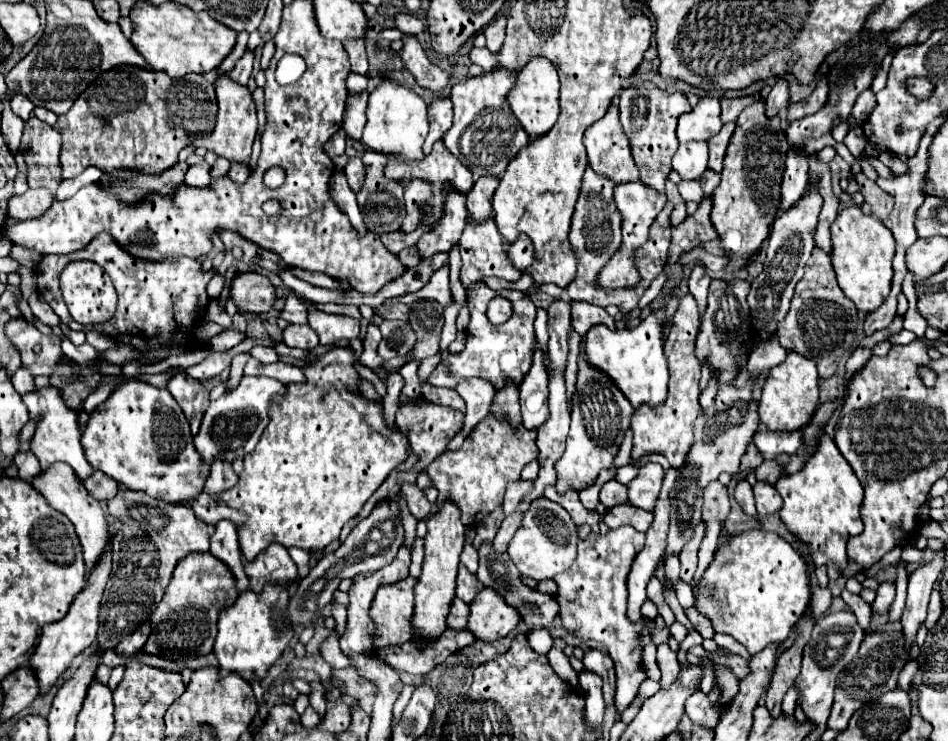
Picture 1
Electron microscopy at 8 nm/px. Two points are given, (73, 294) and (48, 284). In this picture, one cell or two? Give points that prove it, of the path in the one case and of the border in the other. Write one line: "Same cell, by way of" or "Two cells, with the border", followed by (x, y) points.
Two cells, with the border (72, 261), (64, 267), (59, 276), (59, 286), (63, 300), (74, 321), (85, 326), (94, 326)

